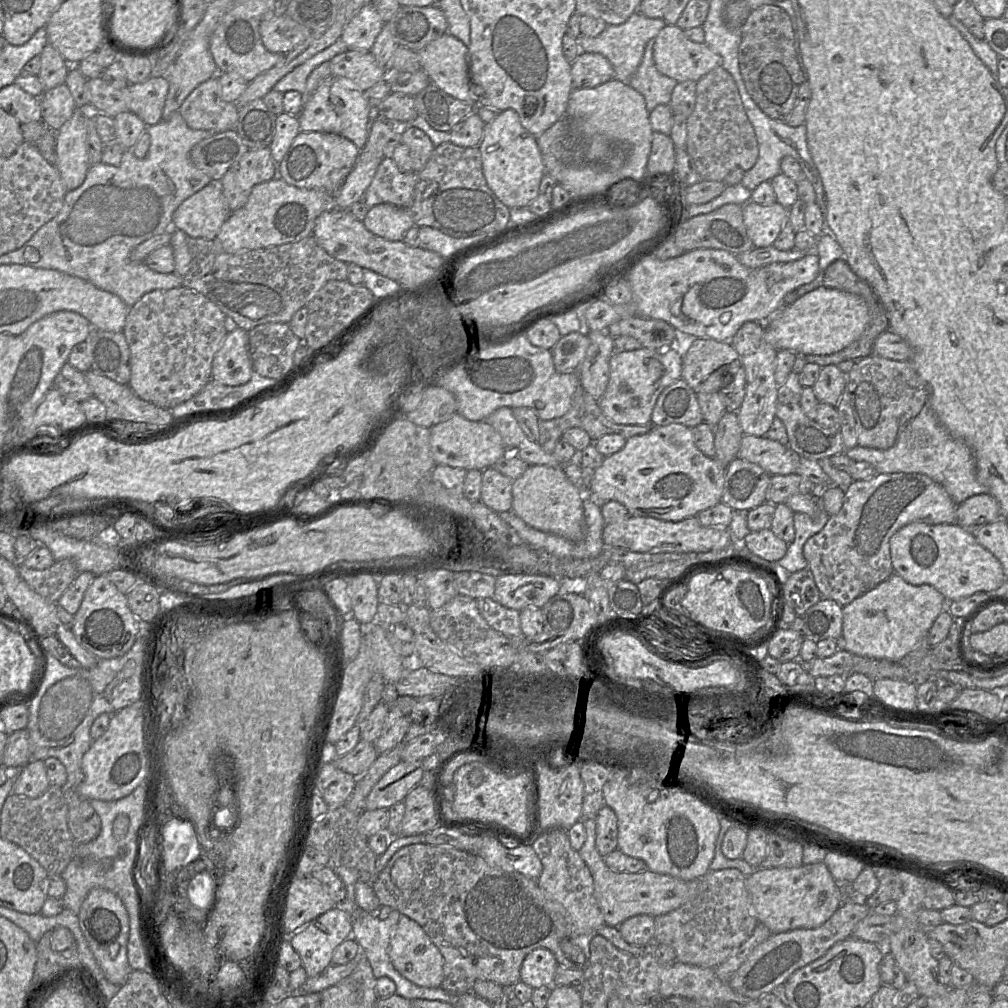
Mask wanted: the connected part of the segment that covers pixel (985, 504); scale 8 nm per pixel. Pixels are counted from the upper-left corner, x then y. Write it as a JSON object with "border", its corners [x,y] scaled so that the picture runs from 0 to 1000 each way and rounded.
{"border":[[[981,489],[966,491],[949,501],[948,519],[964,529],[993,513],[992,501]]]}

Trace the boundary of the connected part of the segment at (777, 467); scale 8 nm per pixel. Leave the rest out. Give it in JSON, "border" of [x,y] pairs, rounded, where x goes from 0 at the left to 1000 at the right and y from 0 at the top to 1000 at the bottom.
{"border":[[[741,431],[736,433],[732,453],[753,461],[764,471],[788,470],[794,459],[794,452],[782,441]]]}

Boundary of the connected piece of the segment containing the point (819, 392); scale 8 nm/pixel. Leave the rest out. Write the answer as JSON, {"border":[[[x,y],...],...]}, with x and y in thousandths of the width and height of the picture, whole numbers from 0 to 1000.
{"border":[[[821,361],[814,364],[811,377],[805,383],[811,397],[829,404],[838,387],[839,374],[840,371],[830,362]]]}

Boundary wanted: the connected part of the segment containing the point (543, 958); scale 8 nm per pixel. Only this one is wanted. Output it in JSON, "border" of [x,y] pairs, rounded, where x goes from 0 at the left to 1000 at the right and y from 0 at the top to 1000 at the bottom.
{"border":[[[541,940],[531,941],[518,954],[516,973],[529,981],[548,979],[553,957],[553,952],[547,943]]]}

